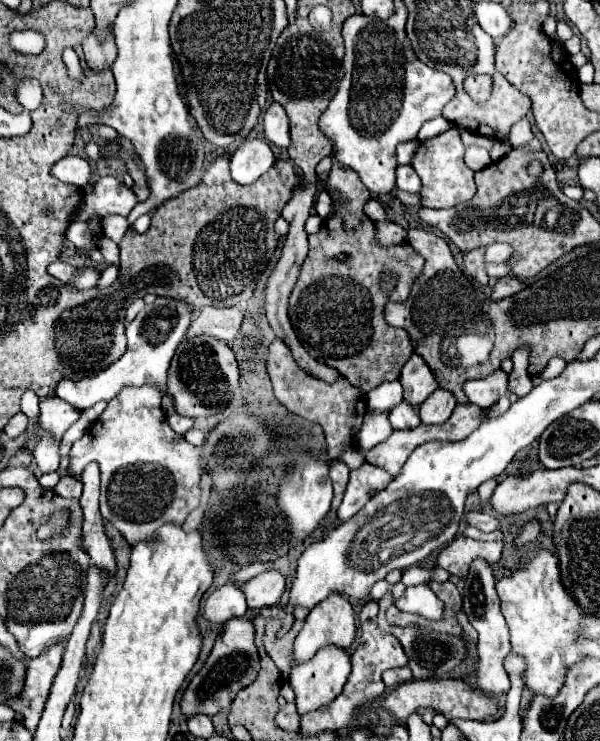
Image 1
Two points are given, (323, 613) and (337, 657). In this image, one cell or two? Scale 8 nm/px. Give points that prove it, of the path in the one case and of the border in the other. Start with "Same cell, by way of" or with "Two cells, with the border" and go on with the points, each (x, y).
Two cells, with the border (295, 665), (311, 660), (320, 648), (330, 644), (350, 649)

